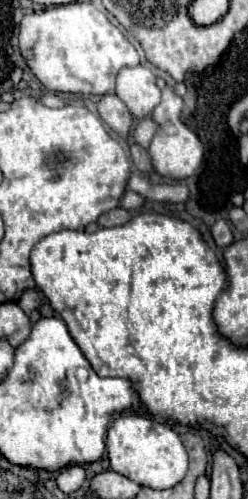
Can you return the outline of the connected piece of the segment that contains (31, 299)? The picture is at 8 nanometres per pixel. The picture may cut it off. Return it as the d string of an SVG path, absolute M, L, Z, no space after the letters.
M28 290L28 292L24 292L24 296L18 300L18 306L30 316L34 310L38 310L38 308L42 306L42 302L44 302L44 296L40 296L38 292Z

